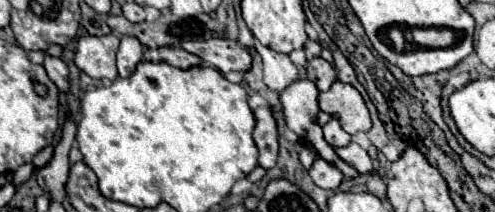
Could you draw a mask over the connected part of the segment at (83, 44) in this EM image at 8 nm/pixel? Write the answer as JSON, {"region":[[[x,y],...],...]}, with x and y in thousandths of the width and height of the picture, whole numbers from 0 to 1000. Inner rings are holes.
{"region":[[[164,165],[156,184],[156,241],[152,241],[152,307],[192,373],[236,373],[236,316],[232,316],[232,241],[240,222],[240,175],[212,165]]]}

